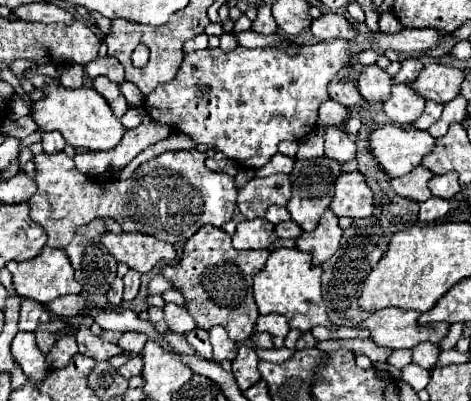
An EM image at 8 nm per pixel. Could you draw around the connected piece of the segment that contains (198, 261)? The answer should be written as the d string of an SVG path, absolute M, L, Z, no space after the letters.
M204 226L186 244L180 262L162 266L162 274L186 298L186 308L194 316L198 328L226 328L230 340L242 342L252 336L256 316L260 314L252 296L252 278L264 270L270 250L236 250L230 234L222 228Z

